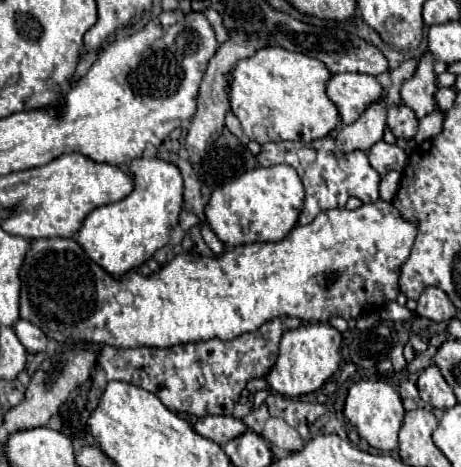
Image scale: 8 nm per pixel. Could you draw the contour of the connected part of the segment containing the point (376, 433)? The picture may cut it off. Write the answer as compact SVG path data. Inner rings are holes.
M360 381L352 385L346 397L344 415L370 447L378 451L392 451L398 447L398 429L402 425L404 407L400 395L386 381Z

